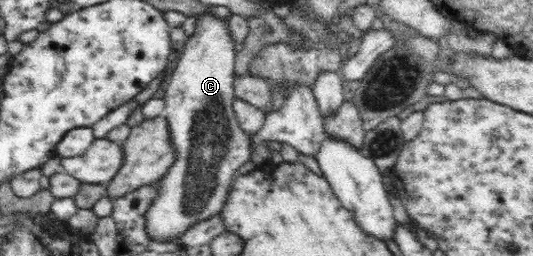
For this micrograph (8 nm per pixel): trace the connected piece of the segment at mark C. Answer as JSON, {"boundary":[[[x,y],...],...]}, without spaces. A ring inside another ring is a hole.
{"boundary":[[[204,16],[198,22],[194,36],[186,41],[186,46],[179,54],[176,70],[170,72],[170,80],[166,80],[167,125],[171,134],[171,143],[174,144],[176,158],[167,174],[158,180],[158,198],[152,202],[146,214],[146,231],[148,236],[156,236],[156,240],[168,240],[168,236],[180,236],[188,224],[196,224],[196,220],[208,220],[214,216],[227,203],[228,193],[231,188],[236,170],[248,160],[250,162],[250,134],[244,132],[238,124],[238,119],[233,111],[235,92],[233,89],[234,65],[236,51],[234,41],[228,34],[226,24],[220,18]]]}

